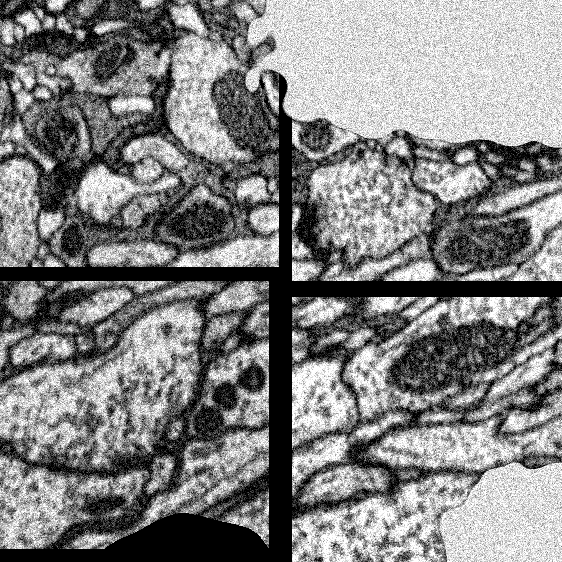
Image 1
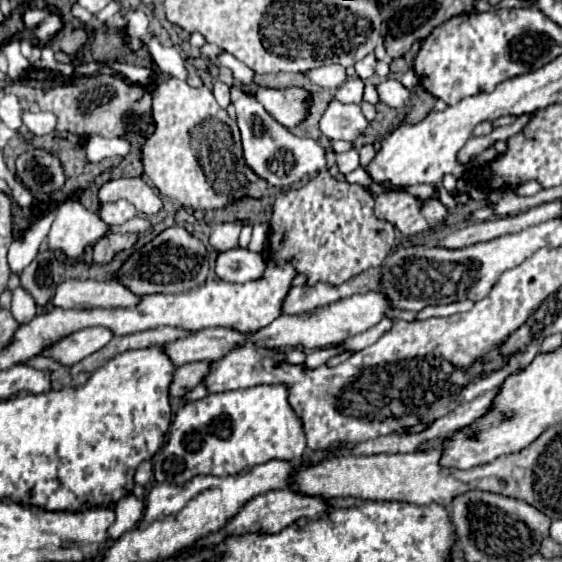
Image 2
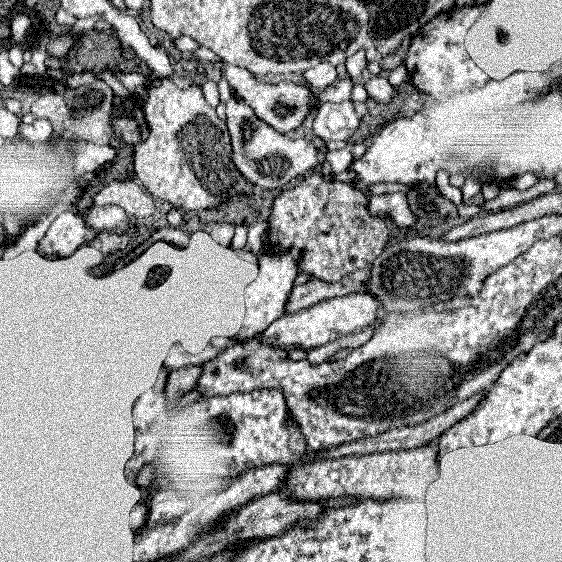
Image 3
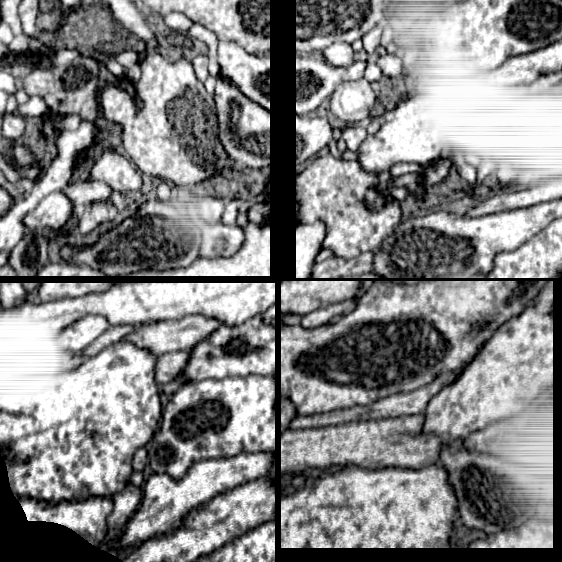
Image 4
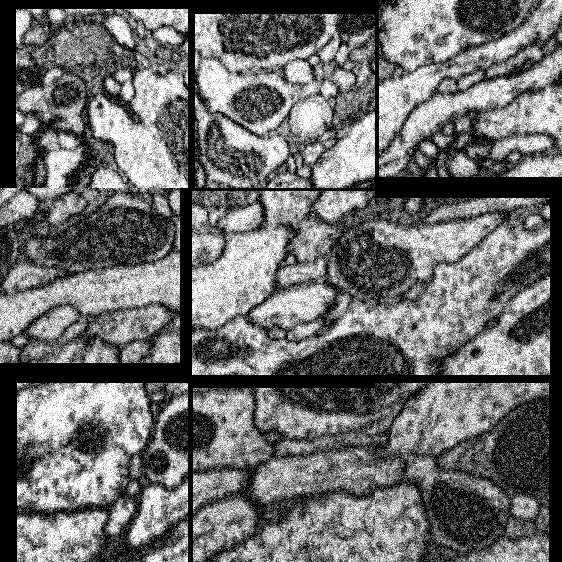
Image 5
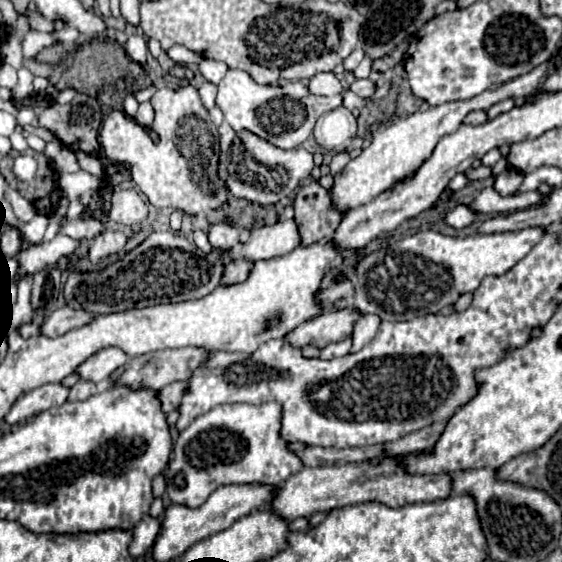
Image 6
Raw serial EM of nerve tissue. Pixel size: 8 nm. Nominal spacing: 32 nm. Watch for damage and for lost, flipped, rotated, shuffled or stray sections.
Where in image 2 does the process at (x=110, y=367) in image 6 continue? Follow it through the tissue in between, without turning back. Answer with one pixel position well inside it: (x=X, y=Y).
(x=77, y=347)

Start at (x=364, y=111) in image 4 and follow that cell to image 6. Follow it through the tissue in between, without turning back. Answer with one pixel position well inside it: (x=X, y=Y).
(x=335, y=130)

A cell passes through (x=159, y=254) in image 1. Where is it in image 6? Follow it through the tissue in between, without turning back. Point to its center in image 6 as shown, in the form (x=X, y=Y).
(x=63, y=320)

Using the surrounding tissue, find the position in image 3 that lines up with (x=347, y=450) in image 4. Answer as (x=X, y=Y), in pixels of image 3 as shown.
(x=356, y=481)

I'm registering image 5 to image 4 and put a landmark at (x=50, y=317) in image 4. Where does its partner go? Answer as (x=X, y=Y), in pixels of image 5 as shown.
(x=18, y=307)

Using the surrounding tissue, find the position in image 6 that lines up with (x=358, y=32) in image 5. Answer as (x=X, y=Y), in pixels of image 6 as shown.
(x=381, y=43)

